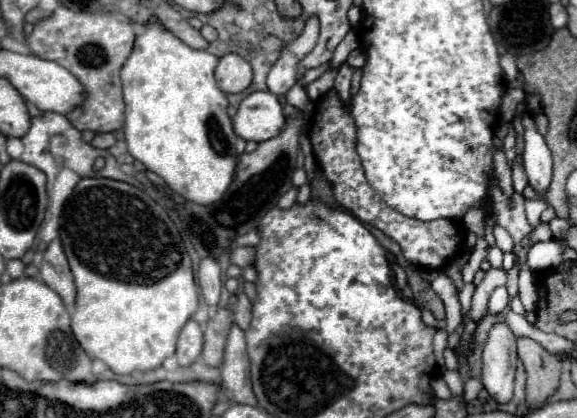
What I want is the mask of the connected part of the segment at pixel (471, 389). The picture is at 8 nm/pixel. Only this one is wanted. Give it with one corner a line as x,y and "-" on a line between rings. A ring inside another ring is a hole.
469,378
469,380
465,382
465,392
463,392
465,402
469,402
469,400
477,398
477,394
481,392
481,388
483,388
483,384
481,384
481,380
479,380
479,378

